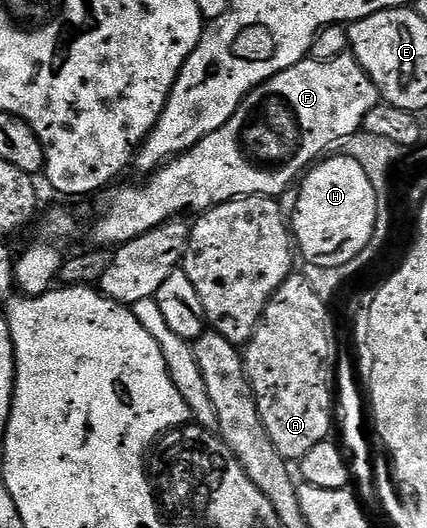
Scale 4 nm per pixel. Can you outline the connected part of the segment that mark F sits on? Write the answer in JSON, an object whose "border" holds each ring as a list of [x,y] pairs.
{"border":[[[350,53],[328,62],[304,60],[293,68],[277,72],[277,76],[250,90],[237,112],[233,112],[233,116],[229,116],[229,120],[225,120],[217,132],[209,132],[209,136],[205,136],[193,148],[146,175],[142,179],[143,186],[121,187],[100,208],[95,218],[95,227],[91,230],[95,237],[94,245],[99,248],[124,246],[129,240],[137,240],[137,236],[157,228],[162,222],[178,219],[186,210],[192,210],[192,215],[198,216],[204,210],[212,210],[222,202],[232,202],[234,198],[280,195],[295,182],[295,177],[298,179],[316,159],[326,155],[334,142],[335,145],[342,143],[345,136],[360,133],[365,116],[369,116],[369,112],[373,112],[380,101],[379,89]]]}

